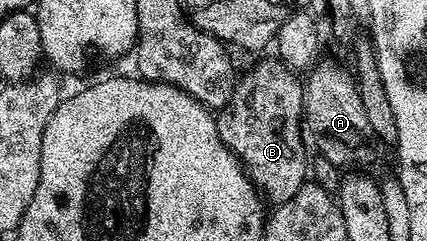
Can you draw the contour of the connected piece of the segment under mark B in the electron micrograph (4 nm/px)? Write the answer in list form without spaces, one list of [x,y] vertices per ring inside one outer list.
[[[283,61],[259,62],[236,81],[231,101],[215,120],[221,140],[239,157],[256,190],[271,204],[289,200],[309,178],[309,153],[303,143],[304,83],[299,78]]]

